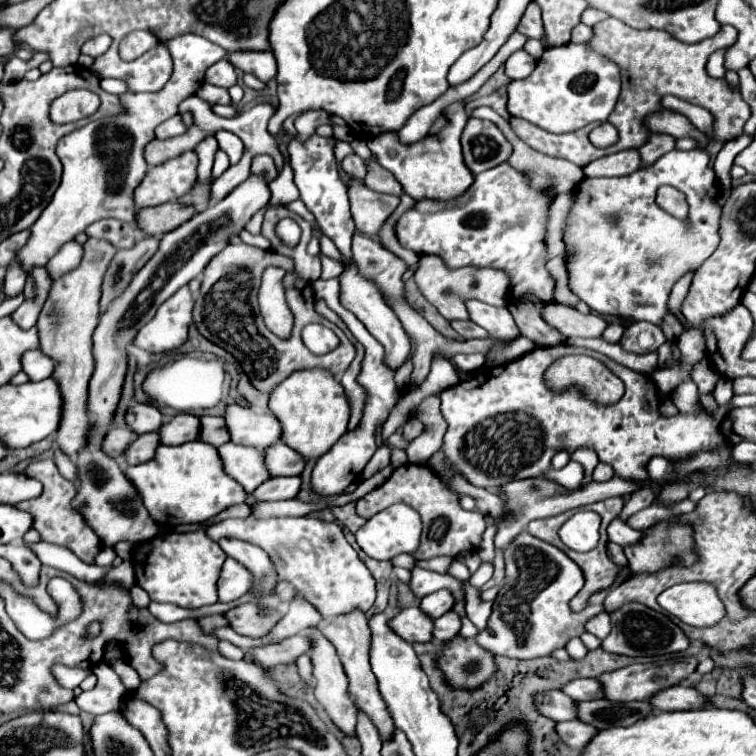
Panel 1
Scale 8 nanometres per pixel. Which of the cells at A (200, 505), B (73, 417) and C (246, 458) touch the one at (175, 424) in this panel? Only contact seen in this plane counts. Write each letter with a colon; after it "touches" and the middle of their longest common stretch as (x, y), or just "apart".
A: touches (179, 444)
B: apart
C: apart

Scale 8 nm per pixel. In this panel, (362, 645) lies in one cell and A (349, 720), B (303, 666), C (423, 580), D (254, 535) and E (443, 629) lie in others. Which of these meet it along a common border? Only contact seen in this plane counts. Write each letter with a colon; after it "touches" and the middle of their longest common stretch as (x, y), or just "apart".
A: touches (342, 666)
B: apart
C: apart
D: touches (344, 614)
E: apart

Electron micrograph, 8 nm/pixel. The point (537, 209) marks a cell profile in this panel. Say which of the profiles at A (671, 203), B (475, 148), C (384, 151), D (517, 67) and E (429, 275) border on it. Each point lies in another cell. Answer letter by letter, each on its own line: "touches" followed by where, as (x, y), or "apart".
A: apart
B: touches (490, 168)
C: touches (451, 197)
D: apart
E: touches (471, 266)

